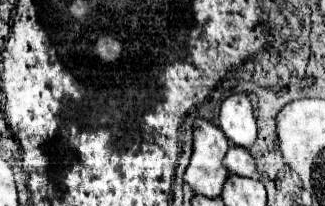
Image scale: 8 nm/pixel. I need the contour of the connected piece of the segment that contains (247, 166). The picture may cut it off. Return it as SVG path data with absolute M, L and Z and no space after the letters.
M231 146L223 164L227 166L227 170L231 174L237 174L237 176L247 176L247 178L255 178L257 174L257 168L255 168L255 160L253 156L249 154L249 150L241 150L237 146Z

